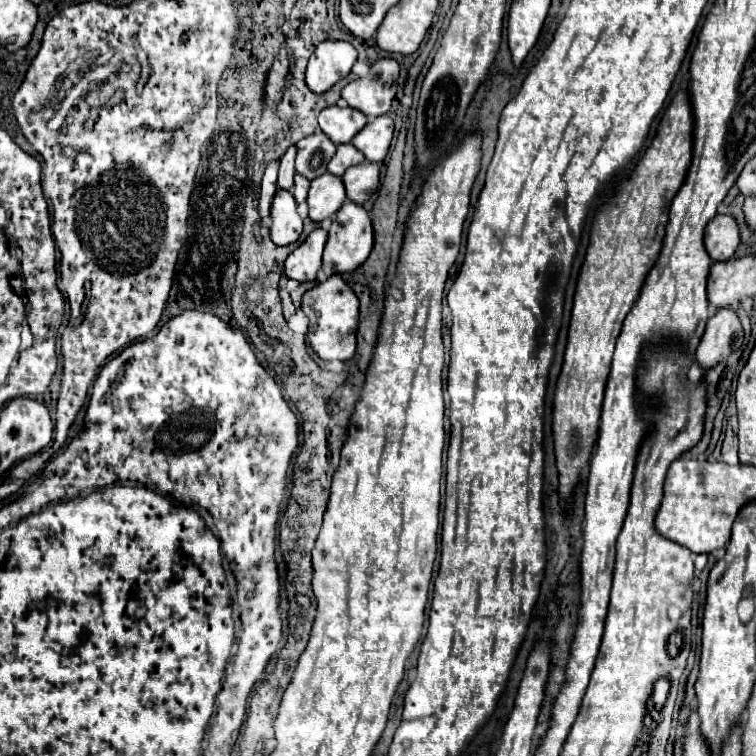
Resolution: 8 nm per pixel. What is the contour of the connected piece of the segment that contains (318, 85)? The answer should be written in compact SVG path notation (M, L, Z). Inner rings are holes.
M324 40L308 60L306 84L312 92L330 90L340 78L346 78L356 62L356 48L350 42Z

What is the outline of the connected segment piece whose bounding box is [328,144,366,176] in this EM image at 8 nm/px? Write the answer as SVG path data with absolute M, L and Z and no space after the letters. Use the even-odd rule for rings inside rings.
M340 144L334 158L328 164L328 172L334 176L342 176L350 166L364 162L366 158L352 146L352 144Z

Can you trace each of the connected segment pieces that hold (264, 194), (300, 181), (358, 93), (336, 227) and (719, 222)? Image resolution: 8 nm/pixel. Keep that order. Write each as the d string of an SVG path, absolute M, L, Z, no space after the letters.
M270 162L264 178L262 178L262 188L260 188L260 196L258 196L258 214L262 220L268 218L270 214L270 204L276 192L276 174L278 174L278 162Z
M296 174L296 176L294 176L294 192L292 192L292 194L294 194L294 198L296 198L296 202L298 202L298 204L306 200L308 186L310 186L310 180L302 178L302 174Z
M374 74L352 80L342 90L342 98L348 102L348 106L360 110L368 118L386 114L390 110L394 96L396 96L396 88L390 88Z
M346 200L342 208L336 212L332 220L332 228L328 232L328 242L326 242L324 260L322 260L324 274L332 276L332 274L344 274L344 272L356 270L368 258L372 244L374 244L374 238L372 238L372 222L368 212L362 206Z
M716 214L708 226L704 236L706 250L712 258L712 262L728 260L734 256L738 244L740 244L740 230L732 214Z

